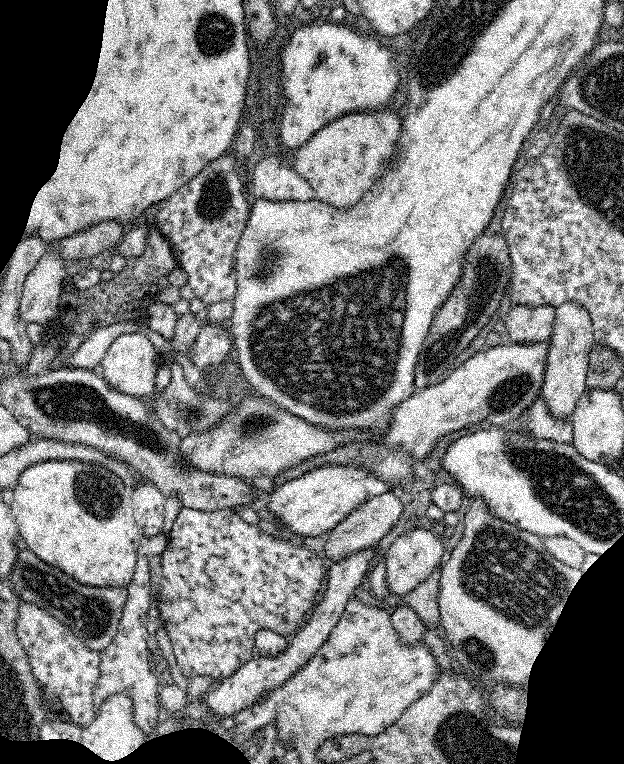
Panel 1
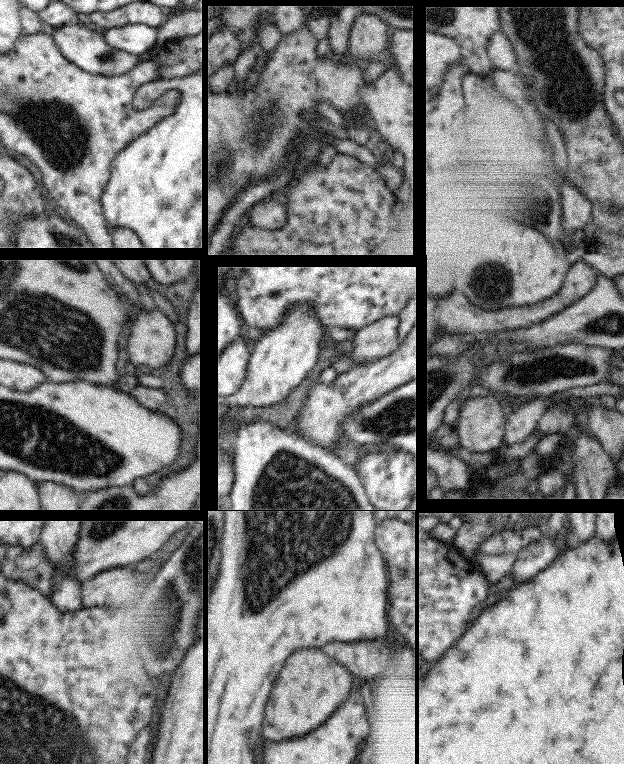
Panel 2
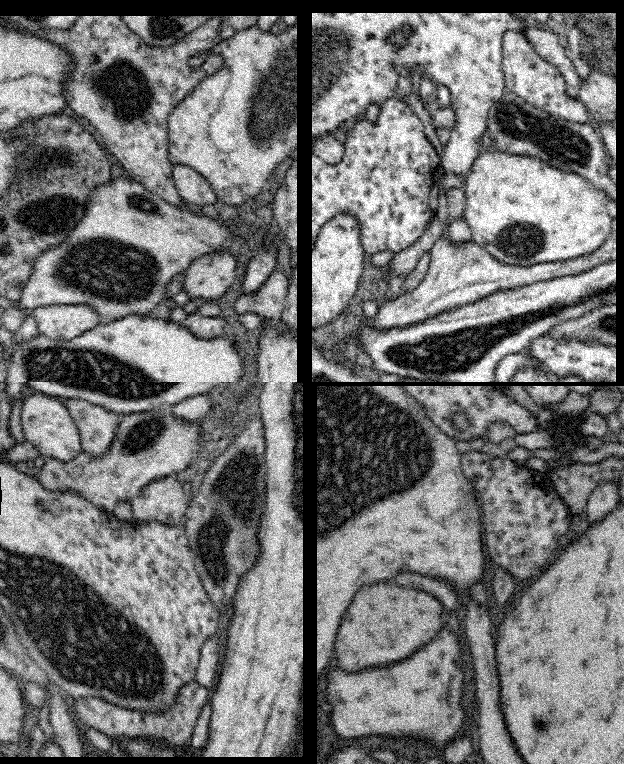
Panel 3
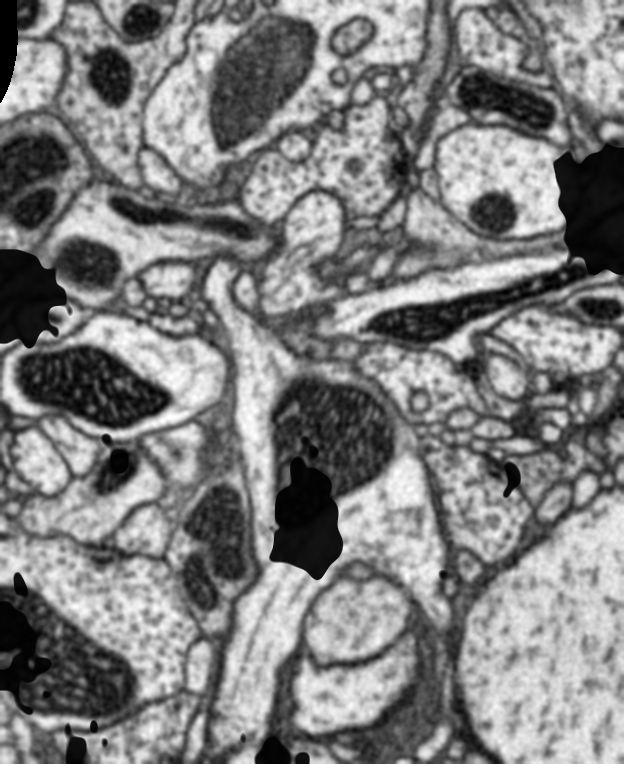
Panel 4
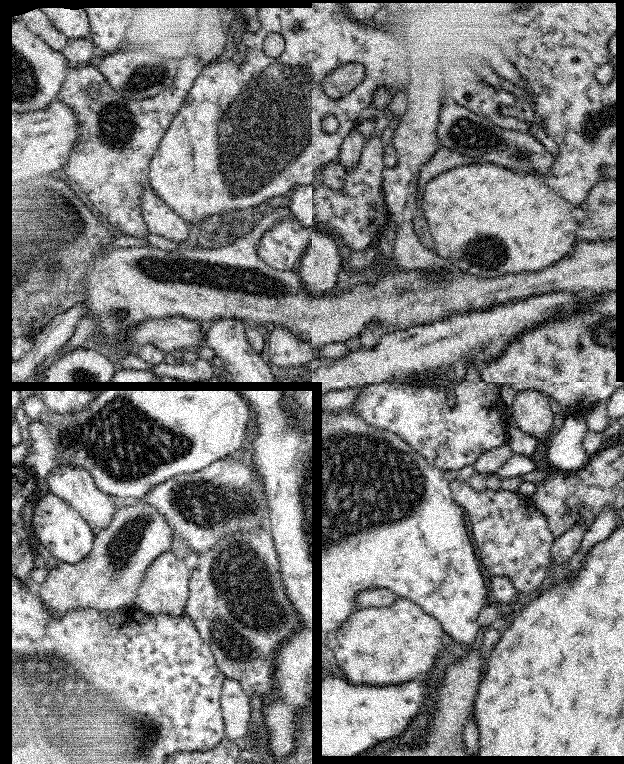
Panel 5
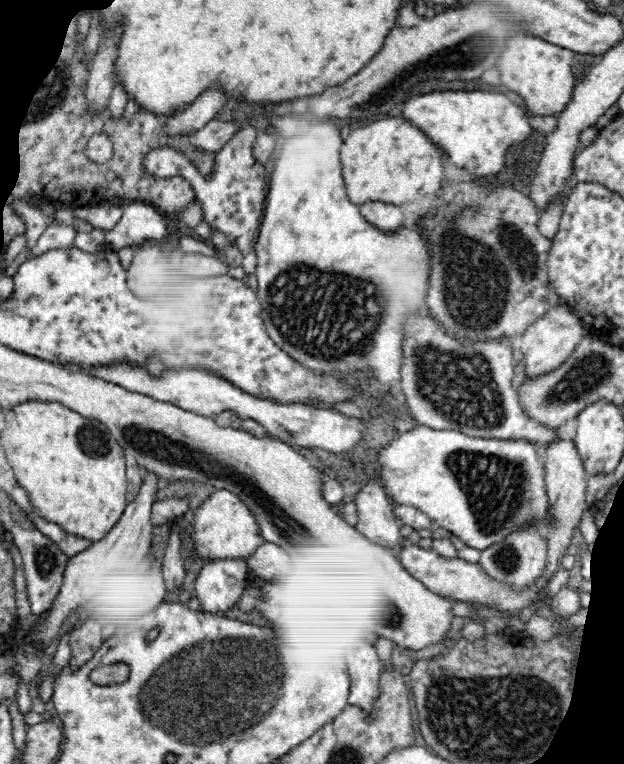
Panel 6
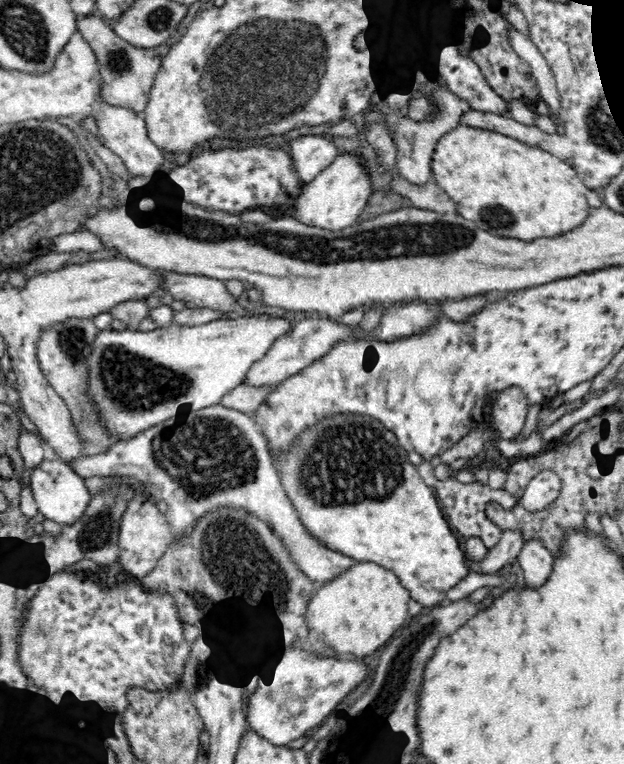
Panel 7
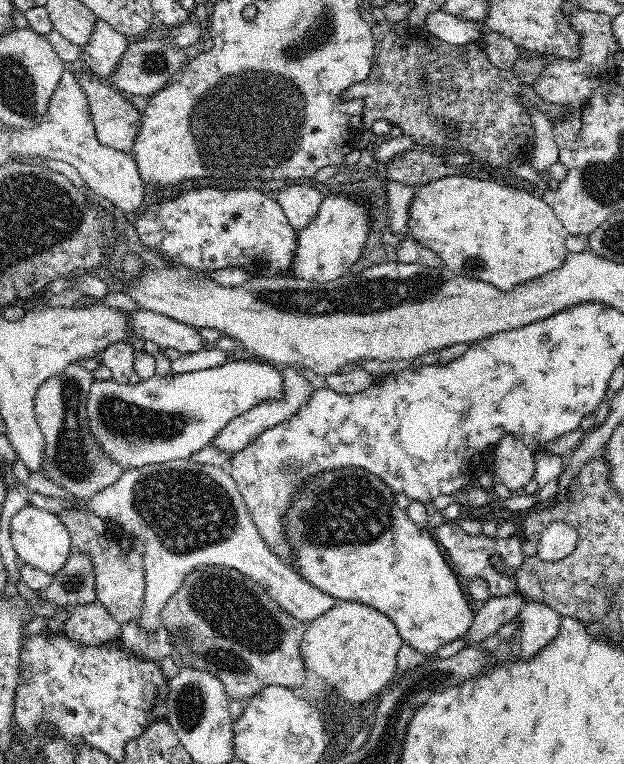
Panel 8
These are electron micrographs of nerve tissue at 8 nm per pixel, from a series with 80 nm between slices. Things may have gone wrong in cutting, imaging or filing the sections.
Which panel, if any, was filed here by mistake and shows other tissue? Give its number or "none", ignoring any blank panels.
none

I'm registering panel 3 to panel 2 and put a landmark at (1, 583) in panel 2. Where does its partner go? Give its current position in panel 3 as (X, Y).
(50, 489)

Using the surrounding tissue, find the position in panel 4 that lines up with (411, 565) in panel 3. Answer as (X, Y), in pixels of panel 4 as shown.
(370, 559)

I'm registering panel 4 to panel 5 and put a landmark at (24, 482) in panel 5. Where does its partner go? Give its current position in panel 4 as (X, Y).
(5, 418)

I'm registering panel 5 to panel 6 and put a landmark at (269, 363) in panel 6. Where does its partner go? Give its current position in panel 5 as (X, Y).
(383, 414)

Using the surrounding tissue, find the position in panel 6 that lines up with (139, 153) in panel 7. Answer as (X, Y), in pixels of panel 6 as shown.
(362, 674)

